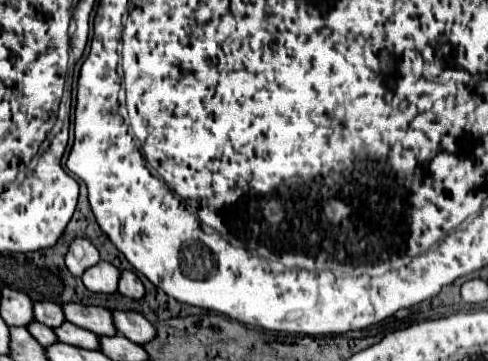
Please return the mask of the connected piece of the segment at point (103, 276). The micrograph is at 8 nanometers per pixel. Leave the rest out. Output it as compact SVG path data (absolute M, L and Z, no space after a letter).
M99 262L97 266L89 268L85 274L83 274L83 284L87 290L91 292L105 292L105 294L113 294L117 292L117 284L119 284L119 276L121 276L121 270L115 268L113 264L109 262Z

